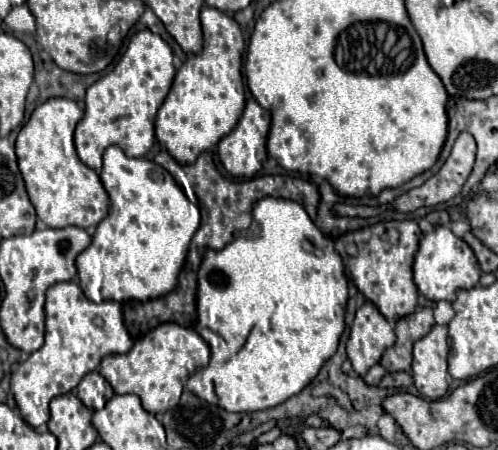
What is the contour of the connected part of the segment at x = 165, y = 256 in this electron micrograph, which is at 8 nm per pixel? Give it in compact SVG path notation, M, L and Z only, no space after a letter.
M108 147L104 151L100 179L110 195L110 213L100 221L90 245L76 259L79 285L84 295L96 303L108 300L123 303L131 299L148 301L168 295L178 283L178 273L186 261L190 239L200 225L200 207L188 201L164 167L144 157L128 157L120 147Z

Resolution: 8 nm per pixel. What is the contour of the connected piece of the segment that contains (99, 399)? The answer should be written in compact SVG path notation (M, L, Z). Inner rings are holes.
M92 371L80 381L80 385L76 387L76 395L82 399L86 407L98 411L106 405L106 401L114 395L114 391L98 371Z

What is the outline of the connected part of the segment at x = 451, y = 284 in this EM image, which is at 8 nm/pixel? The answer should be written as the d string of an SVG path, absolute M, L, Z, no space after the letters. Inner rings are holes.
M438 225L432 233L420 239L420 249L414 257L414 283L430 301L454 301L458 289L472 289L480 279L480 265L468 243L452 233L450 227Z

